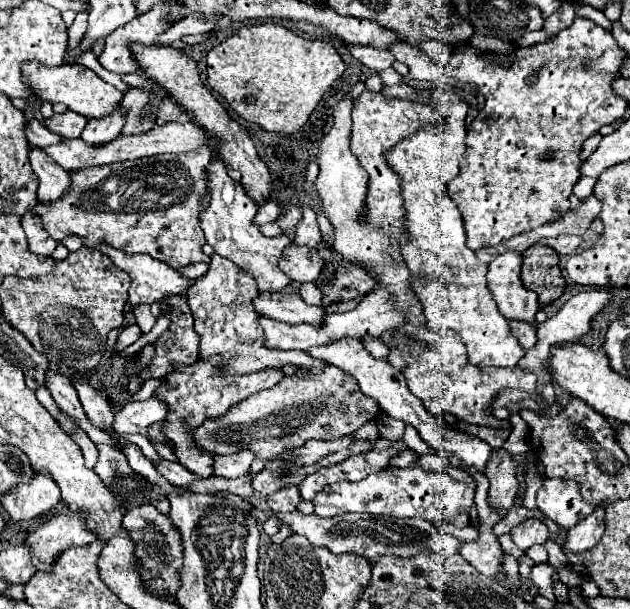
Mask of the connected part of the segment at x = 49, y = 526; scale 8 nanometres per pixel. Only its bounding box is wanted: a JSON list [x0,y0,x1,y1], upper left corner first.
[26,513,96,571]

